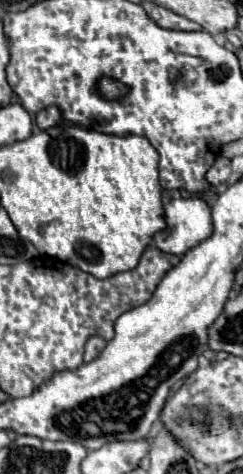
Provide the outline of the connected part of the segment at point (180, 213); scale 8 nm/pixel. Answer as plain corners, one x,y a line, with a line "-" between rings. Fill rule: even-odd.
198,196
170,200
164,210
168,226
154,236
154,244
164,254
182,256
212,234
210,208

